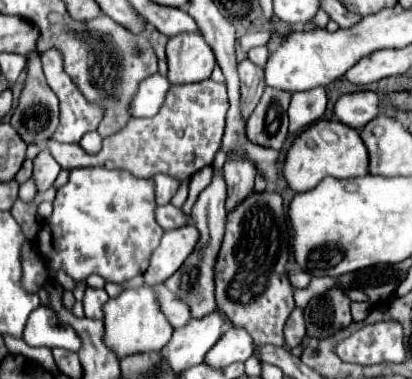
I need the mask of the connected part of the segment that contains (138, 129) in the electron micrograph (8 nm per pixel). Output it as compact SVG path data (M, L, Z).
M205 79L199 83L171 85L165 105L155 117L131 119L127 127L123 127L119 133L103 139L103 149L95 155L87 155L79 145L63 145L53 139L49 139L45 147L63 169L75 169L75 167L125 169L137 177L153 177L157 173L167 173L185 181L203 167L213 163L213 157L221 147L227 109L229 101L223 83Z

